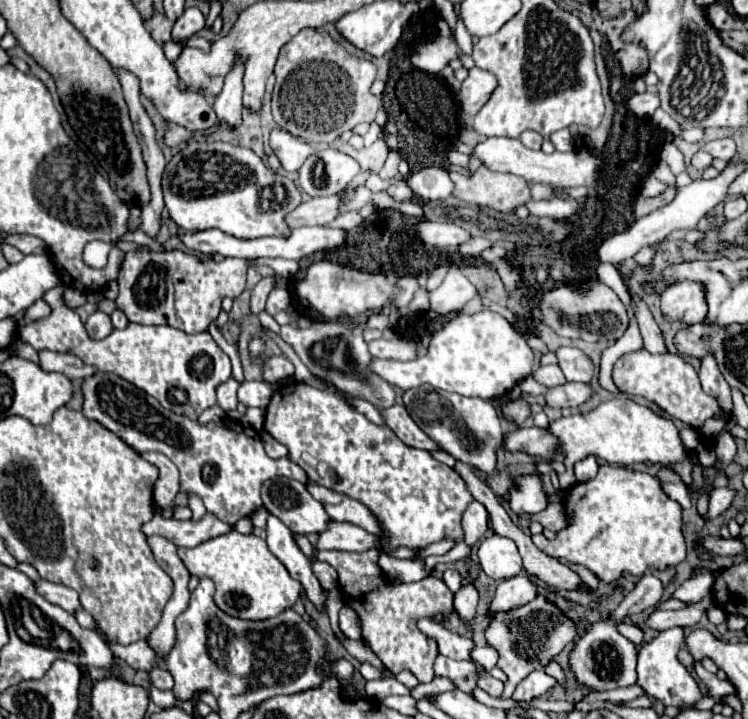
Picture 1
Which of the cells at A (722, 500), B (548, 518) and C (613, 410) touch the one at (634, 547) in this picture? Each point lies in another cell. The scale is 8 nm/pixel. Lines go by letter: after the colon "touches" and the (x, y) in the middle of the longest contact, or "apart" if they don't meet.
A: apart
B: touches (565, 516)
C: touches (619, 465)

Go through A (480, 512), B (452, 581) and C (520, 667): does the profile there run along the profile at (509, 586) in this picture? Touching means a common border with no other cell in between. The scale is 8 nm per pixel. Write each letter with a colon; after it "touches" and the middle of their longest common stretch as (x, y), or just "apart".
A: apart
B: apart
C: touches (514, 608)

